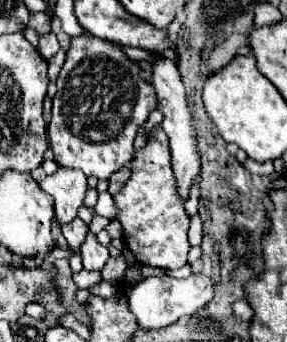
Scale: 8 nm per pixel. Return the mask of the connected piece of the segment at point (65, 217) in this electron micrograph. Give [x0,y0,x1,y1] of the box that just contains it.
[40,167,88,223]

